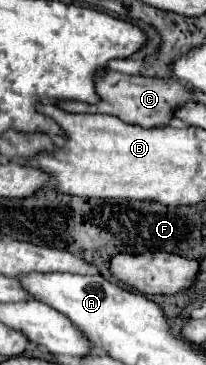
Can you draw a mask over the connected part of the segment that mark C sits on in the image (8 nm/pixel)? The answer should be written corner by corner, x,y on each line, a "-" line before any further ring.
98,70
94,76
96,92
98,92
98,102
96,104
86,104
86,102
76,102
76,100
58,100
58,108
66,112
102,112
102,114
112,114
118,116
120,120
128,124
138,124
142,128
152,128
152,126
164,126
172,118
172,112
190,100
188,86
184,86
178,80
166,82
160,78
146,78
146,76
128,76
122,72
112,72
112,70

